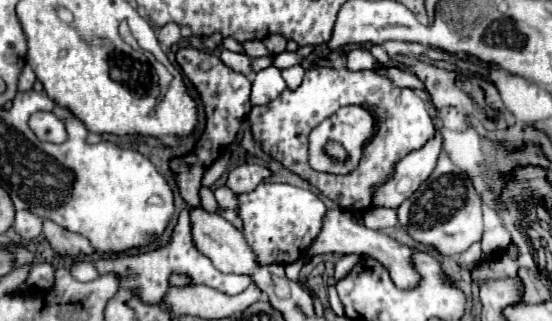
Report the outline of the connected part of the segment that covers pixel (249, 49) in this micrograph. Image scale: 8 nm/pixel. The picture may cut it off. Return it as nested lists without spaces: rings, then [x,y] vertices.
[[[246,41],[243,44],[243,48],[247,56],[250,58],[267,56],[274,59],[274,55],[267,50],[262,41]]]

